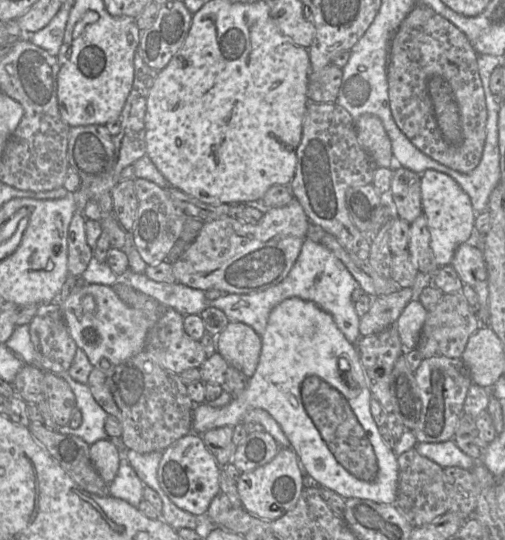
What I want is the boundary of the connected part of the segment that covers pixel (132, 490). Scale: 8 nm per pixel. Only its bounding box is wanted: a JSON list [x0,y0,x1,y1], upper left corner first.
[109,449,145,508]

